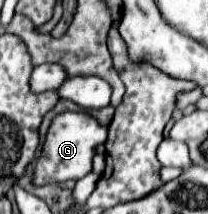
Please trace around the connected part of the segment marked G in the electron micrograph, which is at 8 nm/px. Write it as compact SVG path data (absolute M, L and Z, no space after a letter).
M61 112L53 118L45 142L41 146L41 156L35 162L33 180L31 184L35 188L47 186L47 184L61 184L67 180L79 180L91 172L91 160L95 156L95 148L99 144L105 144L107 140L107 126L101 126L97 118L87 116L85 112Z

